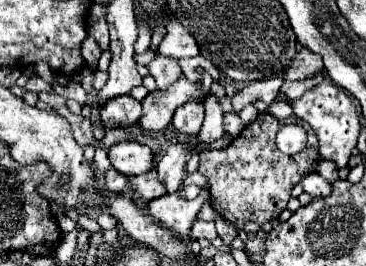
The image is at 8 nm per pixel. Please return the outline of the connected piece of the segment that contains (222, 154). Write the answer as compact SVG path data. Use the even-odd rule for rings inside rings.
M259 114L255 122L245 126L245 130L233 138L233 142L227 148L221 150L211 150L203 148L201 150L201 164L199 172L207 178L209 182L209 192L211 192L211 206L217 210L221 218L231 222L235 228L241 228L247 222L257 222L265 224L283 212L291 198L291 190L295 184L299 184L299 178L303 174L311 174L317 170L317 162L321 160L319 154L319 144L317 136L313 130L309 130L309 144L313 148L307 148L303 154L283 154L275 146L275 134L283 124L289 124L287 120L277 120L271 114Z

